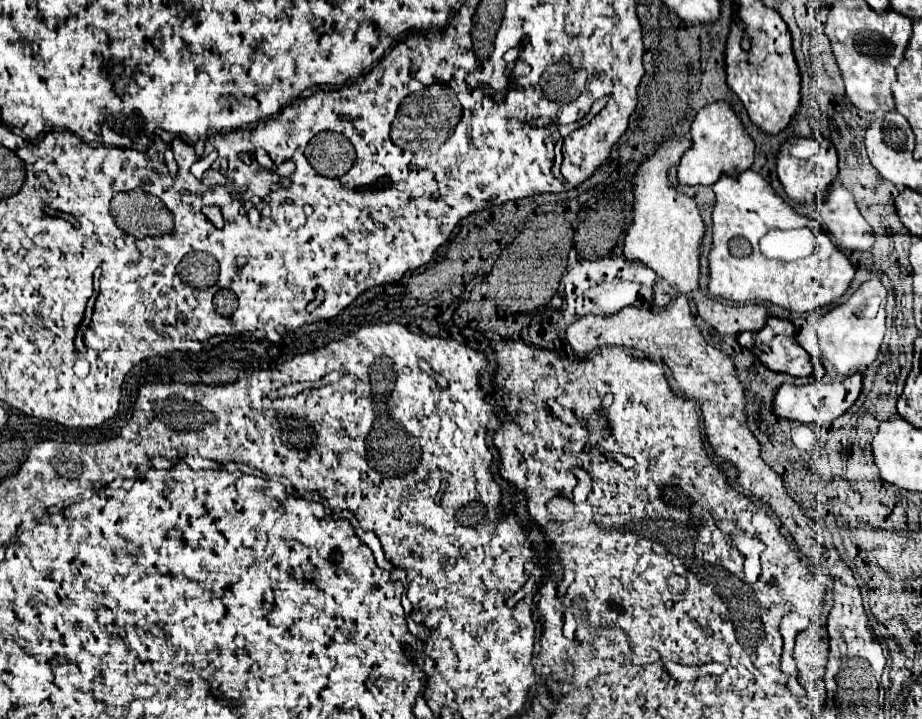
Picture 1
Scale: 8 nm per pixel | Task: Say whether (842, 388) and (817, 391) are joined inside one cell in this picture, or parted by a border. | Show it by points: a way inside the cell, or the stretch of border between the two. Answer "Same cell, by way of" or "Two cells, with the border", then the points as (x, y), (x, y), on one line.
Same cell, by way of (830, 392)

